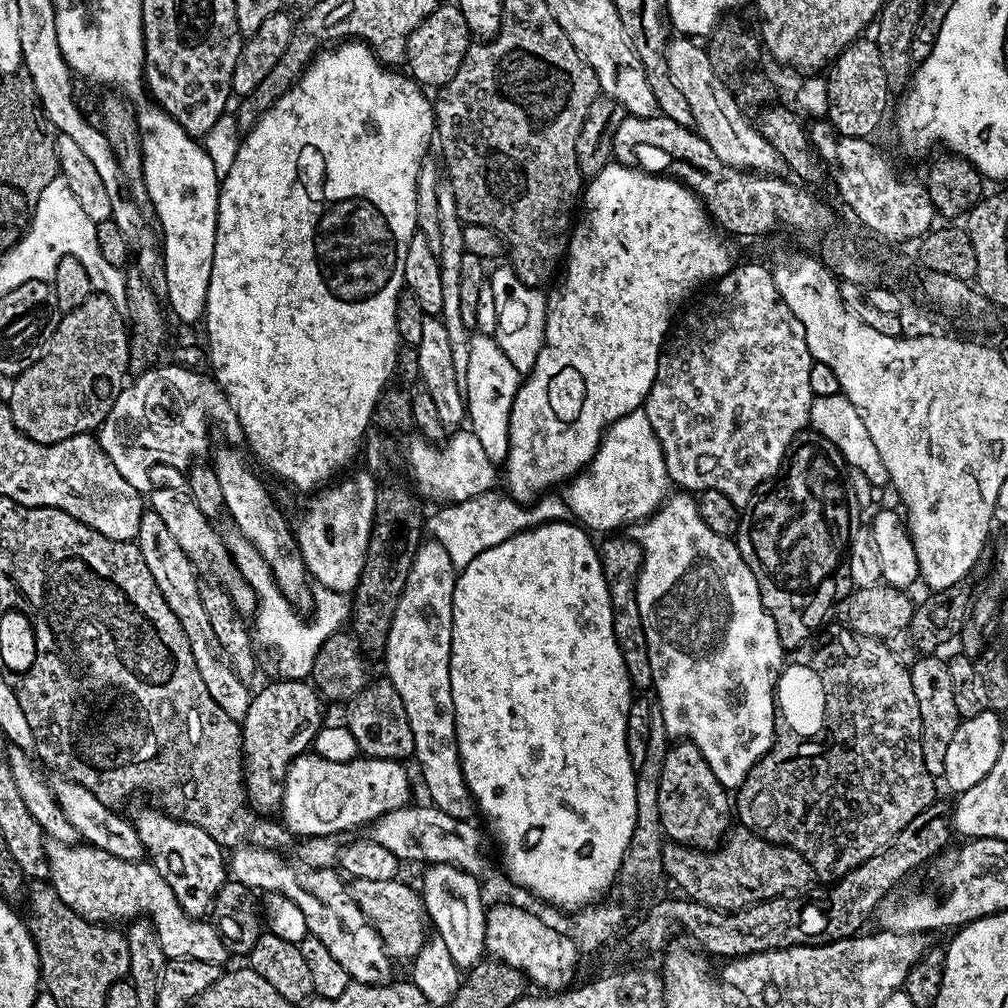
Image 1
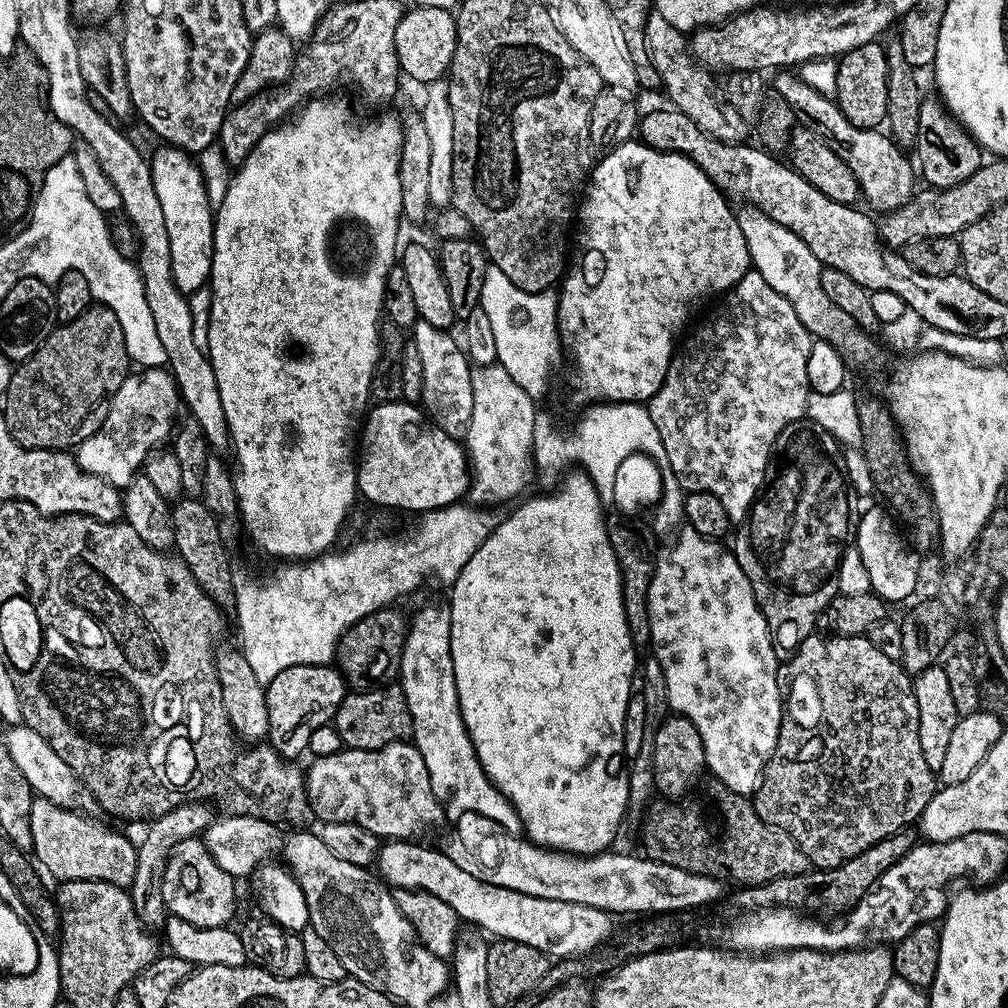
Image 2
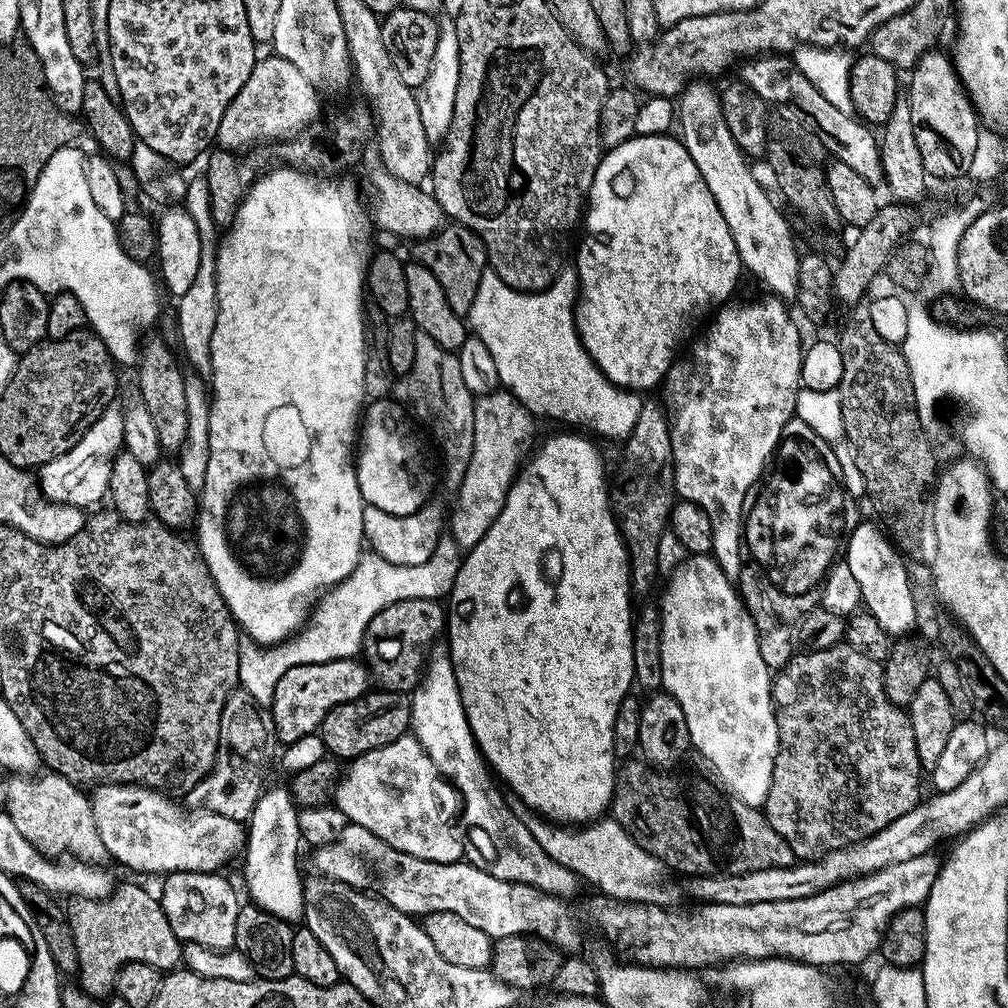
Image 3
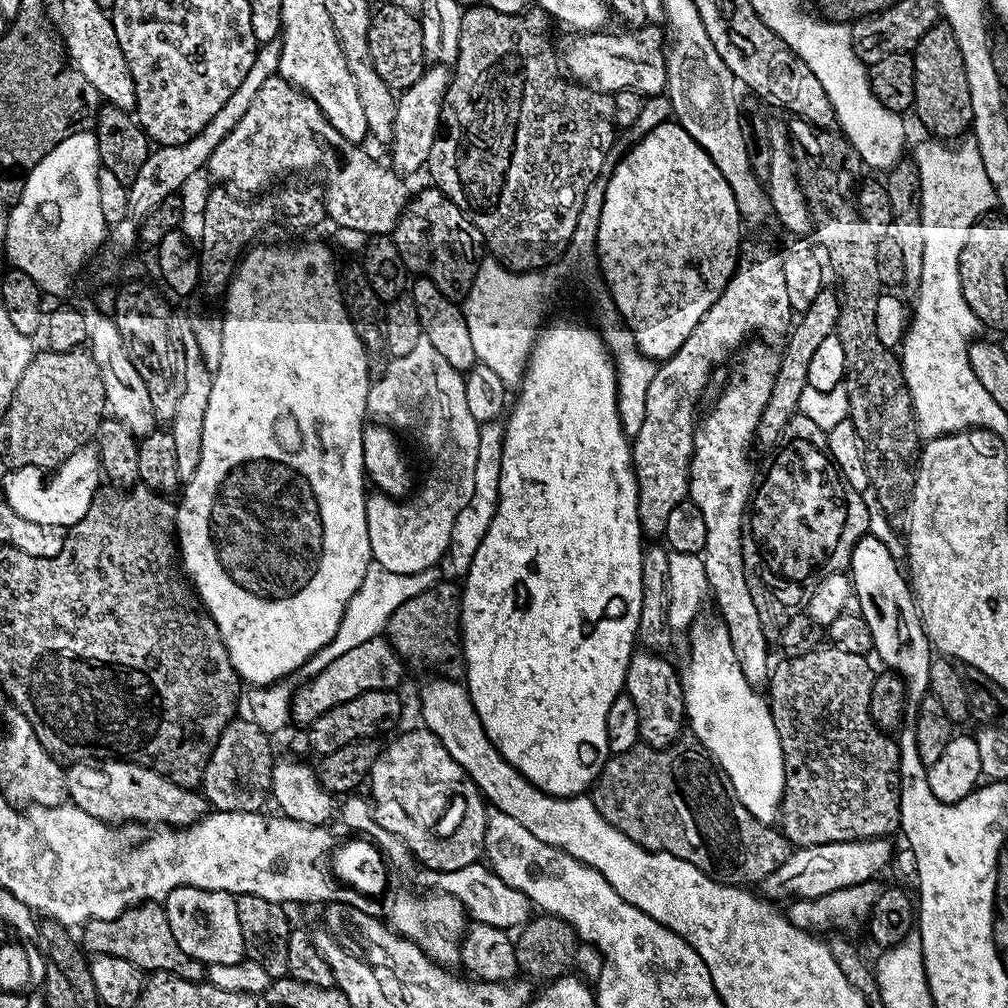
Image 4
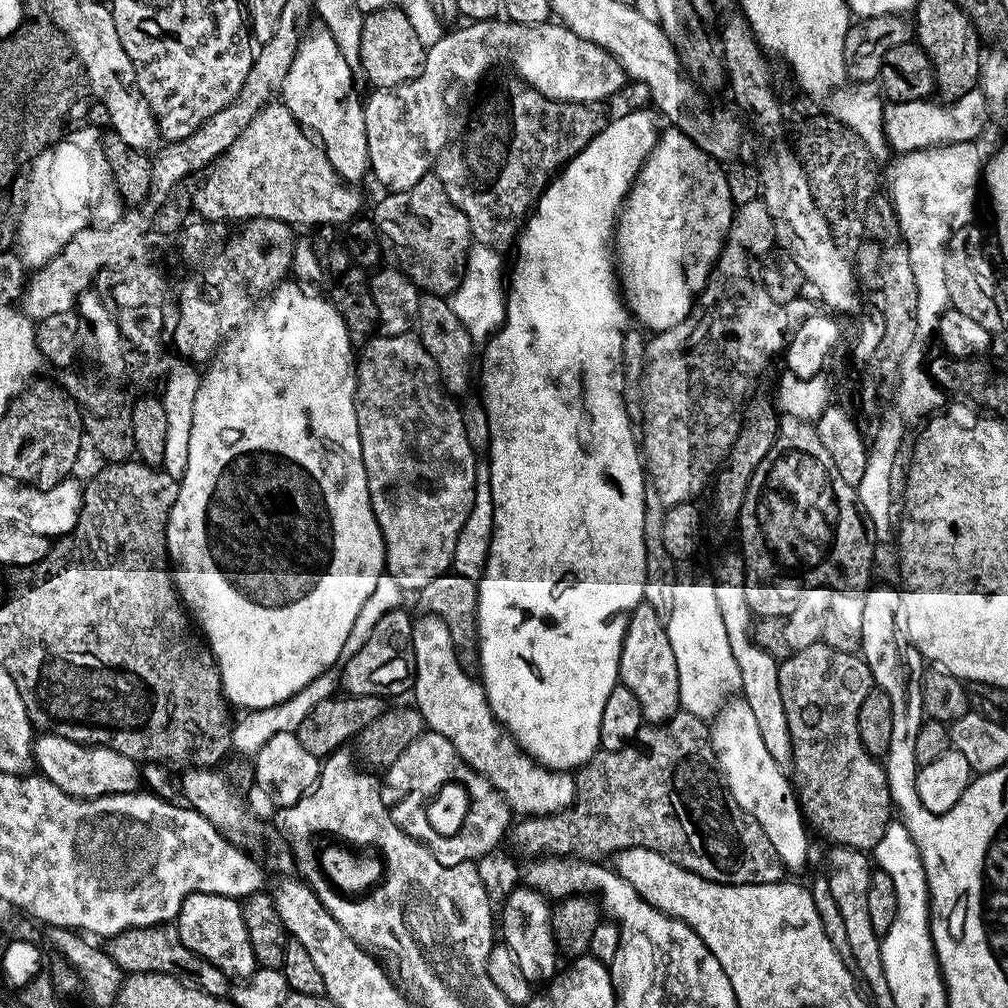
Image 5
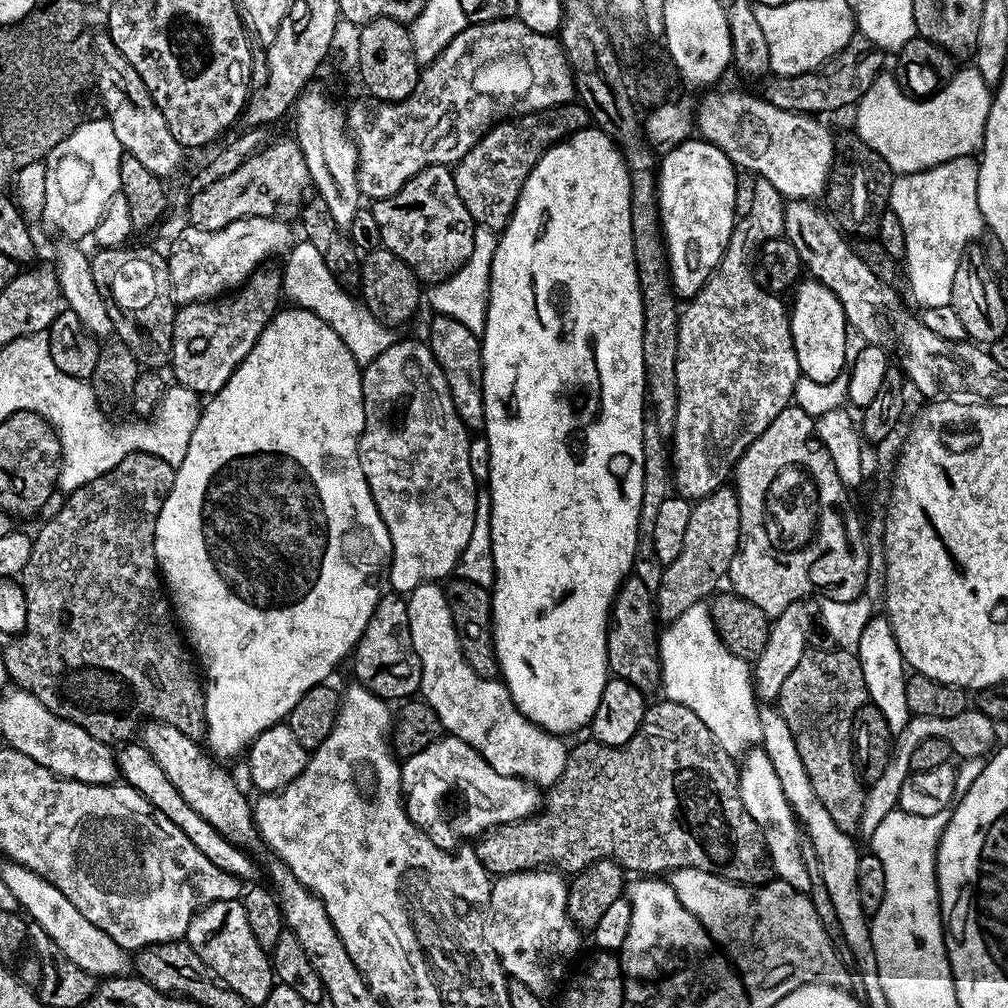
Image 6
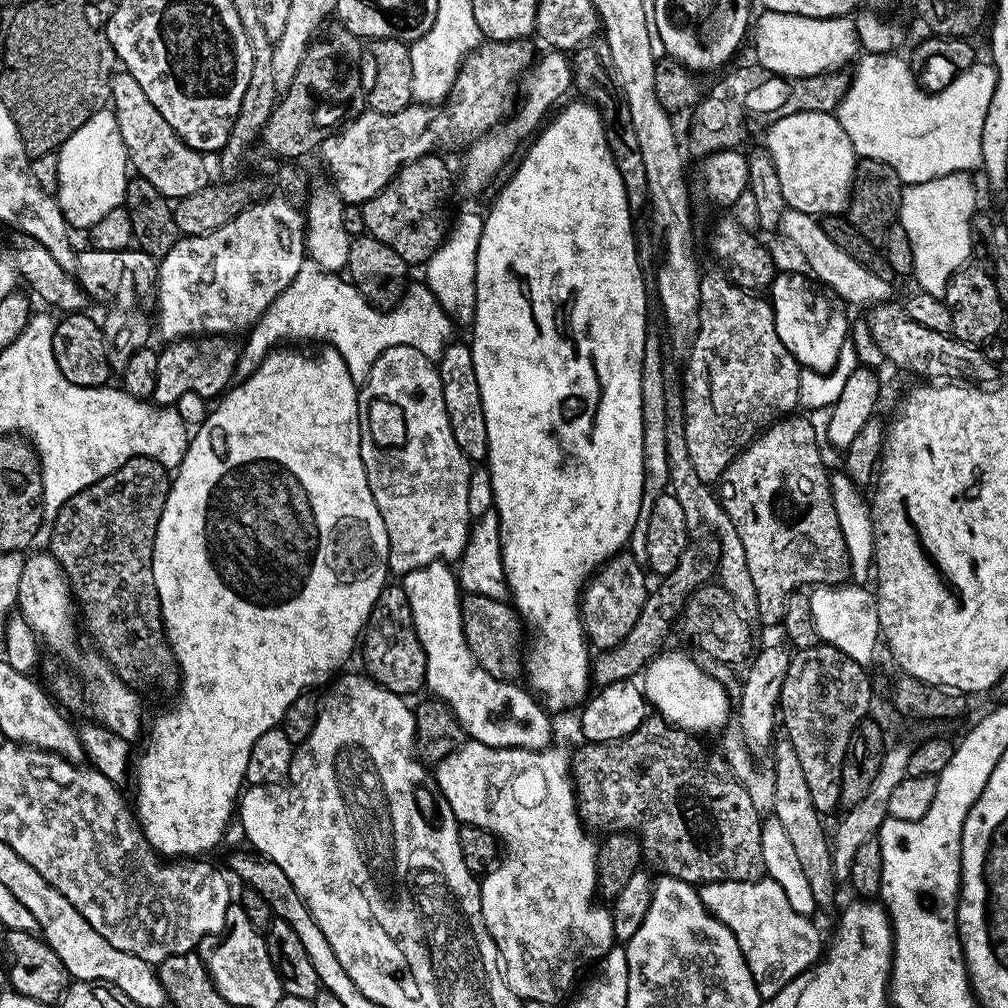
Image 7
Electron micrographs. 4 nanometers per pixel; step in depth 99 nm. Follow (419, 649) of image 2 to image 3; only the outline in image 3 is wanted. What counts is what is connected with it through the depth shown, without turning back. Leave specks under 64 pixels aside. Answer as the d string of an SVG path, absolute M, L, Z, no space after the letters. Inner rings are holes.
M436 648L432 650L424 675L421 676L416 689L410 693L410 699L412 701L411 735L415 736L419 744L424 747L426 754L430 754L430 762L434 762L437 772L458 793L459 799L462 801L462 812L464 808L464 824L467 827L478 827L486 830L490 836L490 841L492 841L493 848L496 851L496 857L490 864L490 871L498 878L509 880L512 884L529 884L539 892L545 892L551 896L569 898L568 896L574 895L576 884L578 885L578 877L566 866L554 862L554 858L550 858L546 854L546 850L542 850L542 846L538 846L534 834L530 834L530 830L526 830L523 822L512 813L509 801L507 799L504 801L503 794L496 789L497 781L494 779L484 757L481 756L480 748L476 745L476 739L472 737L472 731L462 706L454 666L445 649L440 648L439 650L439 648Z

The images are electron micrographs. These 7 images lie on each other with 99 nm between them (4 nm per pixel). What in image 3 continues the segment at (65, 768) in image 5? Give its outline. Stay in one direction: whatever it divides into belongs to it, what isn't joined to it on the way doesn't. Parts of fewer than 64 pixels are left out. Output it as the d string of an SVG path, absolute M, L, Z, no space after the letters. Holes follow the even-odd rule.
M99 784L93 787L89 800L94 814L95 826L106 846L108 856L121 862L136 872L160 872L167 874L180 872L211 872L217 873L232 856L236 857L243 851L247 841L245 825L232 818L212 813L206 809L188 812L185 807L170 800L163 791L140 784Z

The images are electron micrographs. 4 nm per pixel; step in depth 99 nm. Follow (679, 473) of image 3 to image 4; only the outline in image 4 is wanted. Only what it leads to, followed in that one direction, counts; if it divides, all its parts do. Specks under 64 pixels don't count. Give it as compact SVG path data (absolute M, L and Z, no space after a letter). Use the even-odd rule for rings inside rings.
M748 342L739 349L738 355L735 357L736 365L732 368L732 377L728 380L728 385L721 390L716 396L716 401L708 408L708 413L703 413L702 419L696 425L696 433L694 434L694 450L692 451L692 461L690 462L690 470L688 471L688 499L694 502L694 506L698 506L698 510L702 510L702 518L706 518L706 546L704 547L702 557L705 564L705 574L708 579L708 591L711 599L716 599L716 608L719 619L724 621L726 630L730 634L730 646L734 646L734 654L738 654L738 666L742 666L742 674L746 674L748 681L757 686L767 685L770 679L770 663L768 664L768 640L769 633L764 631L762 626L762 618L758 618L758 606L754 606L754 598L750 598L750 586L746 586L746 574L744 573L744 551L742 550L742 538L744 537L744 518L748 511L748 501L752 495L754 487L754 464L752 468L752 460L748 455L754 449L754 441L756 439L756 427L762 418L762 412L766 410L766 402L770 402L770 392L774 390L774 380L778 374L780 366L779 351L771 348L771 343L760 342L764 344L752 344Z

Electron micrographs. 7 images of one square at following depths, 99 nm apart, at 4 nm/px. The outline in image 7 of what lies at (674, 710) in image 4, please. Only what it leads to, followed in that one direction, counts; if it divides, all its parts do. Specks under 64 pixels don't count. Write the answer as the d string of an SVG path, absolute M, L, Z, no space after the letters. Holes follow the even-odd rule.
M631 554L611 556L602 567L592 573L580 597L580 619L584 622L584 635L593 649L603 650L618 646L626 638L626 634L634 630L634 622L638 622L638 614L642 614L642 606L650 591L647 578L649 579L645 565Z

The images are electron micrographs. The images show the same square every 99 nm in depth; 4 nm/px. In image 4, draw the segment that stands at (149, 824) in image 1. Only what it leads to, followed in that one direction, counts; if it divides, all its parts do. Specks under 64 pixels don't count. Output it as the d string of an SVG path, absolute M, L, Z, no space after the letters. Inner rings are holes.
M176 888L163 900L162 907L174 939L191 960L200 960L207 966L245 959L235 895L205 888Z

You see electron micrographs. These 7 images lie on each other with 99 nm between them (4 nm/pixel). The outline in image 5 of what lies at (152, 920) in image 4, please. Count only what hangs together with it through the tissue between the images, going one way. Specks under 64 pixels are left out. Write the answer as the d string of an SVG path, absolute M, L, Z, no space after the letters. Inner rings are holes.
M175 923L155 924L145 928L128 928L107 941L106 951L110 958L126 974L134 972L161 972L167 976L183 978L211 996L227 997L230 992L229 977L215 968L208 960L203 960L197 952L192 952L182 942Z

